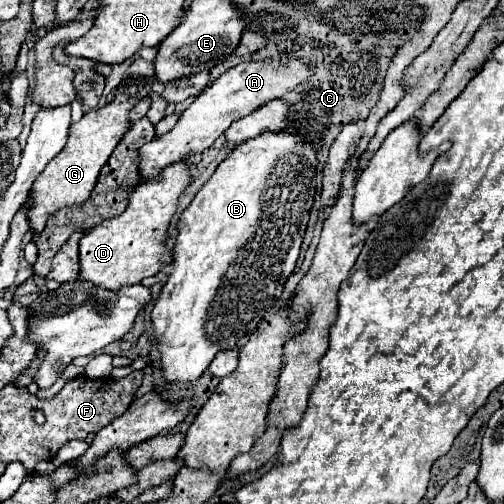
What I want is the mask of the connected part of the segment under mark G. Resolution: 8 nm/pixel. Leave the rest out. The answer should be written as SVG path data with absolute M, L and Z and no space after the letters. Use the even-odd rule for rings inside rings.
M135 60L131 68L133 70L123 78L123 84L117 88L117 96L113 98L111 104L103 108L93 108L79 122L71 124L71 134L65 148L45 166L45 170L33 182L33 188L29 194L33 198L33 206L29 210L29 222L31 222L33 232L41 232L49 216L59 212L61 208L79 206L89 200L101 168L105 166L111 152L115 150L115 146L119 144L119 140L125 136L125 132L131 126L129 122L131 108L141 98L147 98L153 92L153 82L155 82L153 62Z

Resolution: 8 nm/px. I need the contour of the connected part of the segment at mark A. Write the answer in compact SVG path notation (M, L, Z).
M283 58L283 60L245 60L235 68L227 70L221 78L217 78L211 86L203 90L201 96L183 112L177 126L151 140L141 148L141 176L143 180L153 180L161 174L161 170L169 164L183 160L189 154L197 154L207 150L229 126L233 120L239 120L257 108L265 106L271 100L283 98L287 92L297 88L299 84L307 82L313 74L313 66L305 58Z

